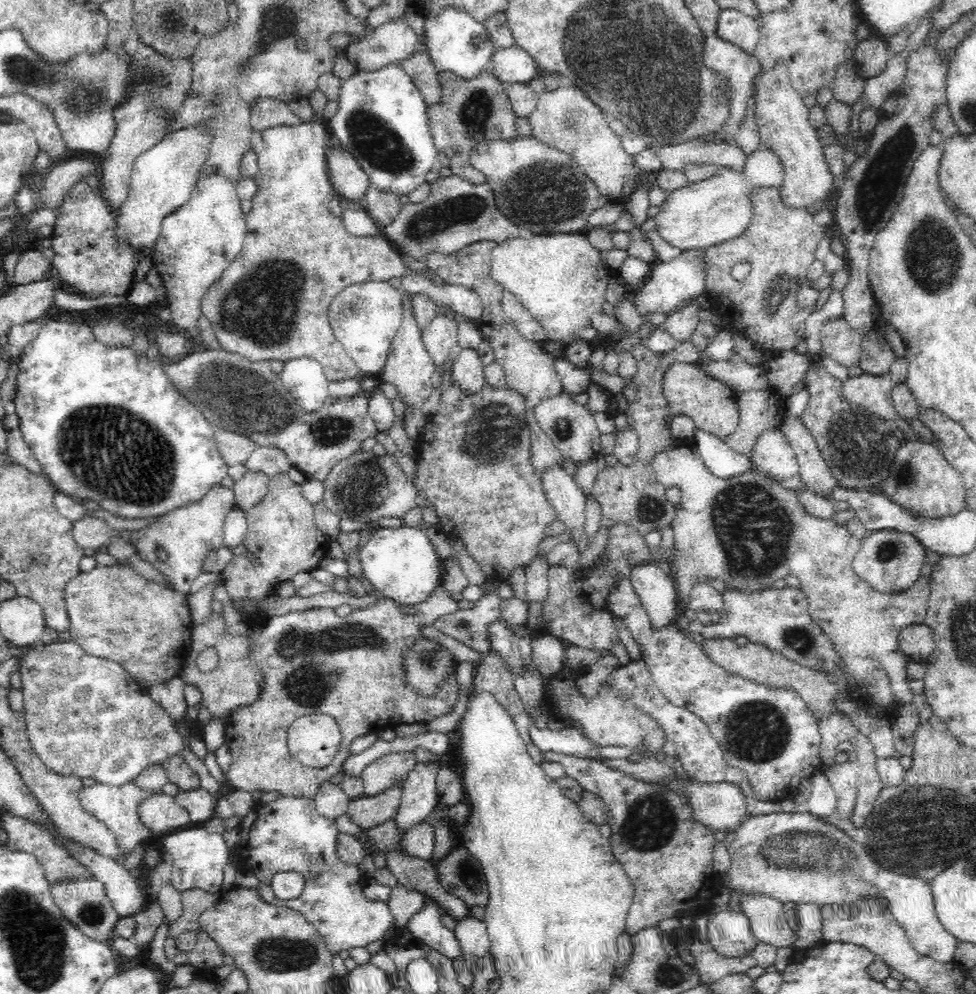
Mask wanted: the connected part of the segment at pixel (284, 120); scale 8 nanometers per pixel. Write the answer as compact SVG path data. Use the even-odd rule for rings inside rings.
M258 98L250 110L250 124L254 130L268 130L278 126L300 126L306 124L298 114L276 98Z

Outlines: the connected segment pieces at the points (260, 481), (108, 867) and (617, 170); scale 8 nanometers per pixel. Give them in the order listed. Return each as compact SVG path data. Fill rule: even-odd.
M246 472L246 476L234 486L236 508L248 514L248 510L254 508L258 502L262 502L268 492L270 492L270 478L266 474Z
M68 846L72 856L82 862L90 872L96 876L96 882L100 882L106 888L106 896L110 898L114 912L118 914L120 920L124 918L134 918L142 914L148 904L148 896L140 892L140 884L116 862L108 860L106 856L98 856L86 848L80 846Z
M572 84L556 88L554 92L540 92L538 108L528 116L532 138L572 156L586 176L598 186L602 196L614 200L616 204L626 202L632 194L632 186L644 178L644 172L638 172L632 166L634 158L624 152L620 136L612 134L612 130L604 124L602 112L586 96L588 94L584 90Z

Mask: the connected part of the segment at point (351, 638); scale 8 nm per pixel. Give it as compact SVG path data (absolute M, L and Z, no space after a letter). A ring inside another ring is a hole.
M442 580L434 588L434 592L422 602L412 604L412 614L402 612L404 604L396 604L392 598L384 598L376 602L374 606L368 606L366 610L354 610L346 618L338 618L334 610L330 608L310 608L300 612L290 612L284 616L272 616L266 618L264 628L258 628L252 638L252 660L254 666L262 670L262 692L258 694L252 704L244 704L228 720L226 728L226 744L230 748L230 770L226 772L226 778L230 784L234 784L238 790L248 792L278 792L284 798L312 798L316 800L316 794L324 782L328 782L334 774L340 772L344 762L354 756L350 752L350 744L356 742L356 738L364 734L384 732L384 730L396 730L402 724L428 724L430 720L448 714L454 708L456 700L456 680L446 676L446 680L438 686L436 696L426 696L414 692L410 686L406 686L406 674L402 666L402 654L414 640L420 638L418 626L420 624L434 624L440 616L452 614L458 608L458 602L450 596L450 592L444 588ZM312 714L328 714L340 722L342 730L342 746L336 754L336 760L320 770L312 770L290 754L288 748L288 732L290 726L302 718Z

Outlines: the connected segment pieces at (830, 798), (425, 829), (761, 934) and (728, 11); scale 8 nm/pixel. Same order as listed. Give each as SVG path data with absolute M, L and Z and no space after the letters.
M822 770L814 772L814 784L812 784L812 794L808 798L808 812L818 816L818 818L828 818L838 814L838 794L832 788L828 776Z
M420 822L410 832L400 836L398 848L406 856L416 856L418 860L432 860L432 854L434 854L434 828Z
M740 896L740 914L750 920L760 944L774 944L778 948L794 944L796 930L790 930L784 922L786 908L772 896Z
M724 8L718 14L718 28L714 34L724 42L738 46L742 52L754 54L756 44L760 42L758 18L752 18L734 8Z

